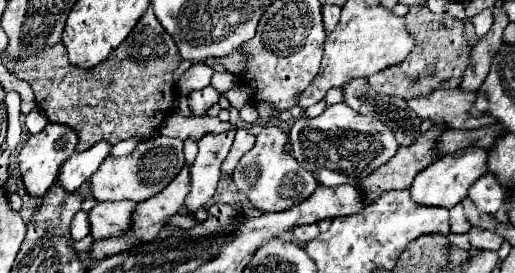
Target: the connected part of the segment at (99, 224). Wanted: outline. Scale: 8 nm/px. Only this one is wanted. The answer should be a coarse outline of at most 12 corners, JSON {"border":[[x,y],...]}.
{"border":[[97,202],[89,210],[95,240],[123,238],[135,202]]}

